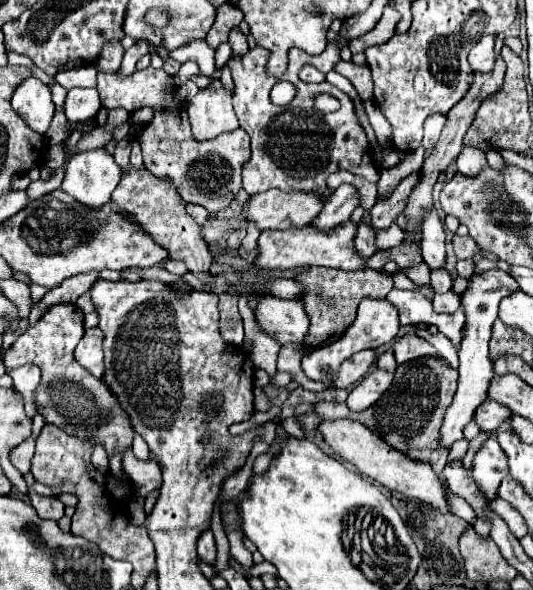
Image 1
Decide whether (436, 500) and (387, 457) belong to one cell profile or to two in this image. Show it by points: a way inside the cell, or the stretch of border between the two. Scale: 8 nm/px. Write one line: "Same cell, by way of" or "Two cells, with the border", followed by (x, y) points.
Same cell, by way of (410, 480)

